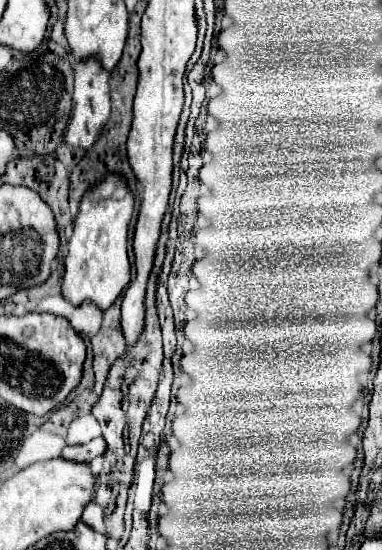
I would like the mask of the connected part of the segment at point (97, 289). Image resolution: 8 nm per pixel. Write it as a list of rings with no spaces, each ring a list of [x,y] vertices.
[[[119,174],[105,176],[101,184],[83,196],[73,236],[69,238],[69,254],[65,258],[61,284],[63,298],[73,306],[91,302],[99,310],[107,310],[129,284],[127,226],[133,216],[133,204],[133,194]]]

